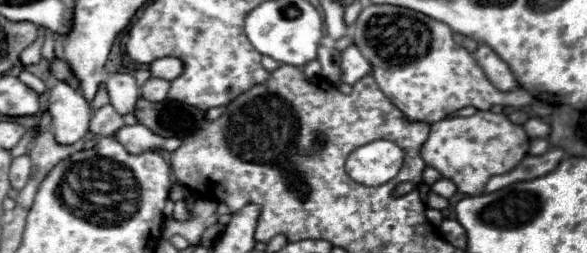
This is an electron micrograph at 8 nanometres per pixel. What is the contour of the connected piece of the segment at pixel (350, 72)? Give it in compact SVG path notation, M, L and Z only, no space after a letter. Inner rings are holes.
M350 45L342 51L342 81L354 85L358 79L368 75L372 65L362 57L356 45Z

